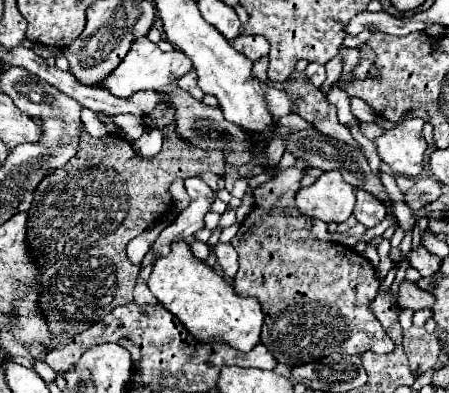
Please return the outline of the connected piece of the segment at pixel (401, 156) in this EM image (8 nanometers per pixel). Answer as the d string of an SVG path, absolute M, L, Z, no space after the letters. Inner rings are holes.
M405 119L397 127L385 131L375 139L379 157L391 167L393 173L417 177L423 169L423 153L427 141L423 139L423 119Z

